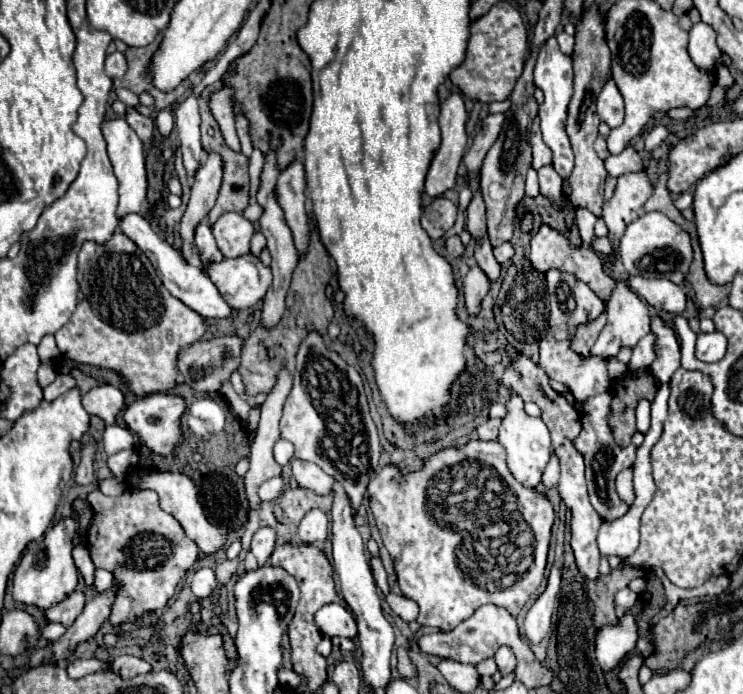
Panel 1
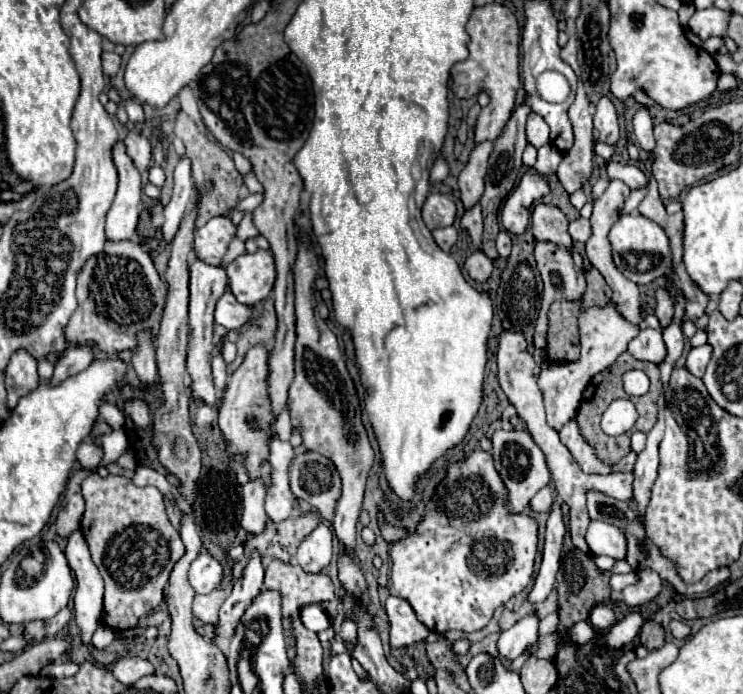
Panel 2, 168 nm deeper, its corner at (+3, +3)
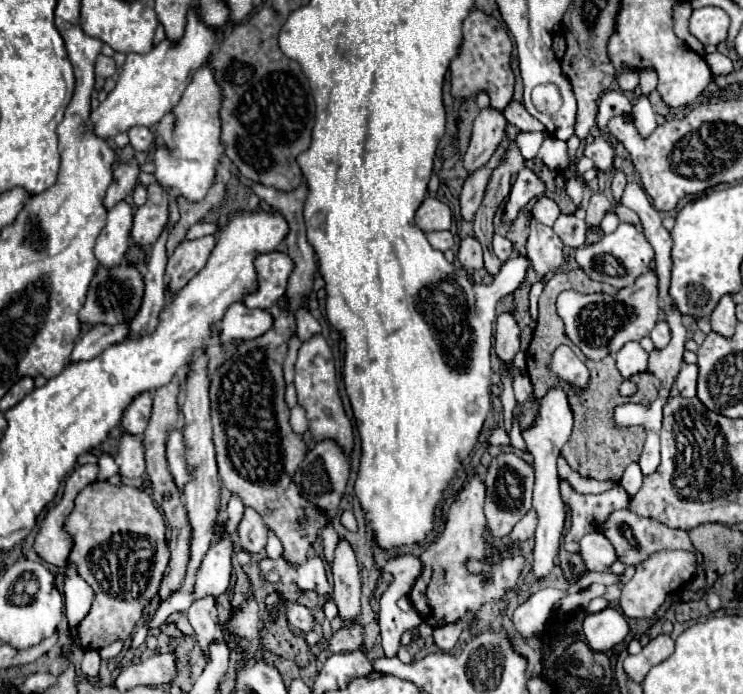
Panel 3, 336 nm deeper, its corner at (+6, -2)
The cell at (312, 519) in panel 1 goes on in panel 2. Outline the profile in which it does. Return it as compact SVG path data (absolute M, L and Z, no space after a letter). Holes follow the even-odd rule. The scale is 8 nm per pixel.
M319 523L299 545L297 563L311 573L323 571L331 561L331 529Z

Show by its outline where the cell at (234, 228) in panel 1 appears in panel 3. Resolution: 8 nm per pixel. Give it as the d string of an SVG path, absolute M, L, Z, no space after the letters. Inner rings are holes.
M204 236L192 242L182 242L174 254L168 258L168 266L166 266L166 288L170 288L168 292L180 290L182 286L186 286L186 282L190 278L194 278L194 274L198 274L198 270L202 270L202 266L206 266L206 258L210 256L210 250L214 248L216 238L214 236Z

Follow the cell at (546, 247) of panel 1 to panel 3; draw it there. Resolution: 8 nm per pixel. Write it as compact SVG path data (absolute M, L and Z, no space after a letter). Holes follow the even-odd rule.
M540 196L540 198L536 200L534 208L532 208L532 216L538 218L542 224L552 226L552 224L556 222L556 218L560 216L560 208L558 208L558 204L556 204L552 198Z

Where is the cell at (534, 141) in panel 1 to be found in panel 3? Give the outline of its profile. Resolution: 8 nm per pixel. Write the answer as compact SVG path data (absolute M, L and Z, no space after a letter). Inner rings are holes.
M510 100L510 104L502 110L502 114L506 116L506 120L508 120L510 124L514 124L514 126L520 128L520 130L544 130L542 122L536 120L536 118L524 108L524 104L518 102L518 100Z

